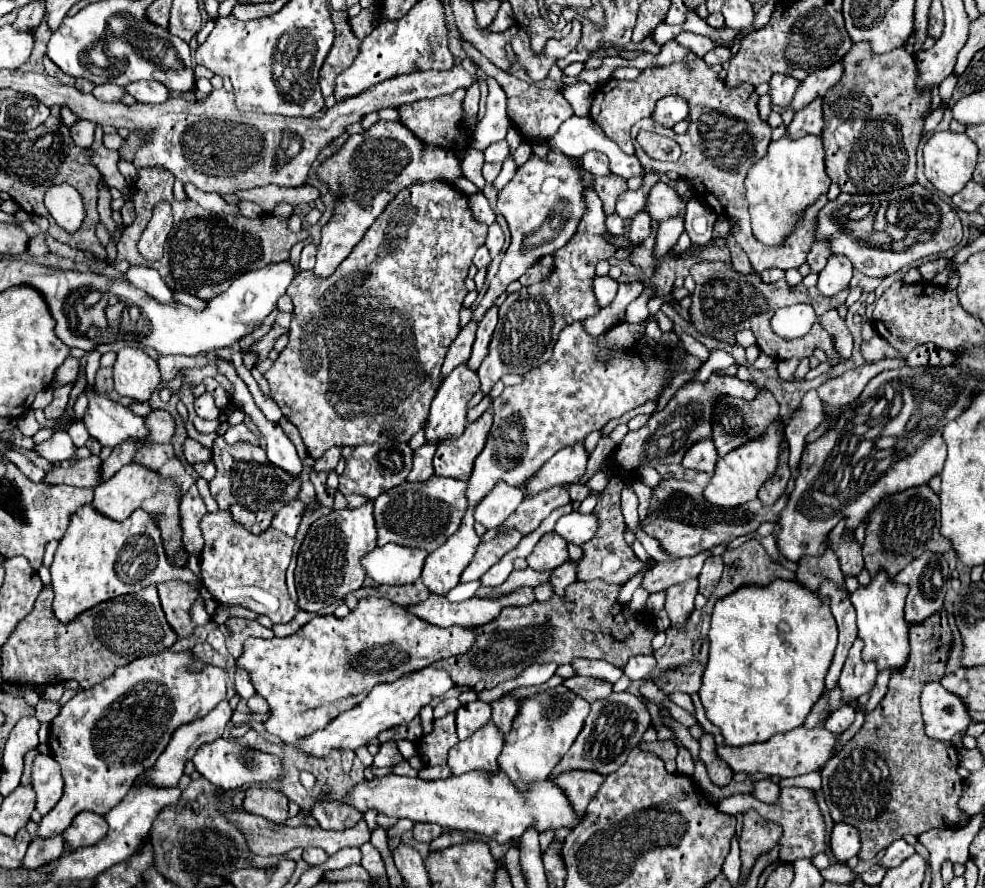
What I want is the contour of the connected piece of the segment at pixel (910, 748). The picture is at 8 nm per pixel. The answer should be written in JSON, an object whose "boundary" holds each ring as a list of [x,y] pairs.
{"boundary":[[[944,609],[922,625],[912,625],[908,661],[892,673],[886,697],[866,715],[862,729],[820,771],[832,819],[860,831],[860,861],[876,857],[908,833],[918,837],[928,829],[950,829],[962,823],[958,809],[962,779],[956,773],[956,749],[950,741],[936,743],[928,739],[920,713],[920,691],[926,683],[944,677],[950,643],[952,633]]]}

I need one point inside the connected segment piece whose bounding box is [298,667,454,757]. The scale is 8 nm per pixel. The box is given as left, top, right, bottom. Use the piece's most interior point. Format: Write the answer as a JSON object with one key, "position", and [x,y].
{"position":[397,703]}

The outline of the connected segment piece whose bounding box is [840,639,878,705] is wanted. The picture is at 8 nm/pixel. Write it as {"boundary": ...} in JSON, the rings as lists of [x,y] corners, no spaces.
{"boundary":[[[856,639],[848,651],[848,659],[844,663],[842,675],[840,675],[840,689],[842,689],[842,701],[846,705],[854,703],[860,695],[868,693],[876,683],[876,665],[862,661],[862,647],[864,643]]]}

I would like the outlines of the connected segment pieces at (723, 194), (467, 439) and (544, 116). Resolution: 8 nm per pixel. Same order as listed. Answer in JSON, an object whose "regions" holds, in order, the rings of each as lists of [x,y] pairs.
{"regions":[[[[688,53],[688,57],[680,63],[672,63],[668,67],[660,69],[646,69],[640,73],[638,79],[632,81],[608,81],[600,85],[594,91],[590,117],[602,127],[602,131],[620,145],[624,153],[638,153],[638,141],[636,145],[630,139],[630,129],[636,121],[648,117],[654,113],[656,101],[666,95],[680,95],[688,99],[690,103],[690,127],[688,133],[676,135],[668,127],[658,127],[652,123],[652,119],[646,119],[646,131],[654,131],[660,135],[666,135],[674,139],[682,155],[674,163],[658,163],[658,161],[642,161],[642,167],[646,171],[674,171],[682,179],[690,179],[696,197],[702,197],[710,209],[722,217],[736,217],[738,227],[734,231],[734,237],[738,245],[746,251],[752,267],[760,273],[768,267],[778,269],[792,269],[800,267],[806,261],[806,255],[810,253],[810,247],[814,243],[814,227],[818,221],[818,211],[806,211],[802,221],[798,223],[796,231],[786,239],[782,247],[766,247],[758,243],[750,229],[750,215],[748,215],[748,203],[744,195],[744,177],[748,169],[758,163],[770,145],[772,129],[768,123],[764,123],[758,117],[758,95],[754,93],[754,87],[750,83],[740,83],[734,89],[730,89],[718,73],[714,73],[700,57],[694,53]]],[[[484,411],[484,415],[478,421],[466,425],[466,431],[458,439],[454,439],[452,443],[442,443],[434,455],[434,475],[462,481],[470,479],[474,459],[478,451],[482,451],[490,427],[492,413]]],[[[460,37],[460,41],[462,41],[462,49],[466,51],[466,55],[468,55],[472,61],[476,61],[476,65],[478,65],[488,77],[494,77],[494,79],[498,81],[498,85],[504,89],[506,99],[508,99],[508,117],[510,117],[512,125],[520,131],[520,135],[522,135],[526,141],[530,141],[530,143],[542,143],[542,141],[546,141],[548,137],[552,137],[552,135],[558,131],[558,127],[560,127],[566,119],[570,119],[570,117],[574,115],[570,103],[564,99],[564,95],[562,95],[560,91],[540,89],[540,87],[536,87],[536,85],[530,85],[530,83],[526,83],[526,81],[520,81],[520,79],[512,77],[510,73],[506,73],[506,71],[494,67],[494,63],[490,63],[478,49],[474,49],[472,43],[464,41],[462,37]]]]}

